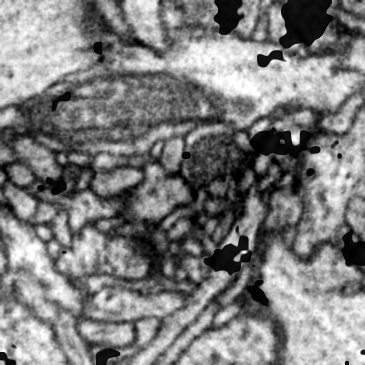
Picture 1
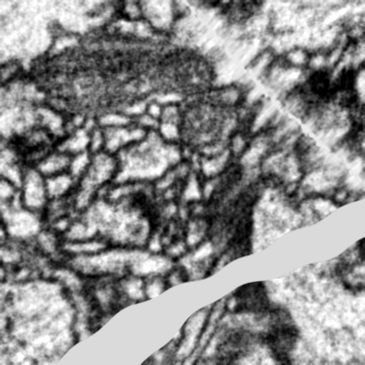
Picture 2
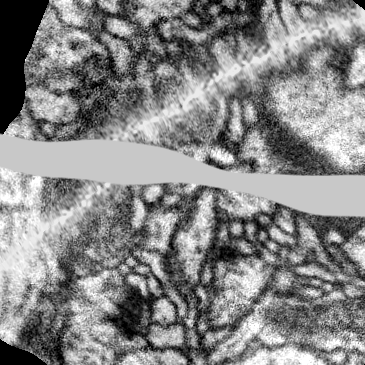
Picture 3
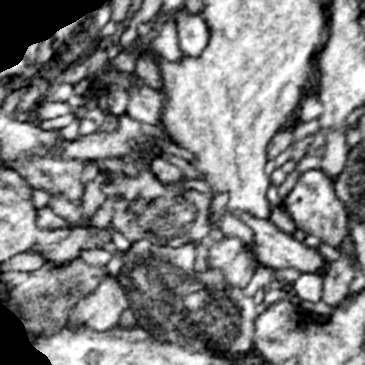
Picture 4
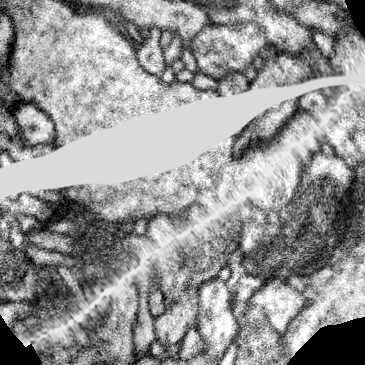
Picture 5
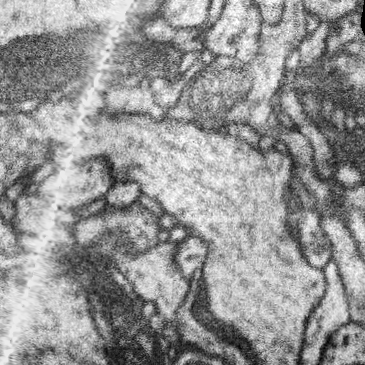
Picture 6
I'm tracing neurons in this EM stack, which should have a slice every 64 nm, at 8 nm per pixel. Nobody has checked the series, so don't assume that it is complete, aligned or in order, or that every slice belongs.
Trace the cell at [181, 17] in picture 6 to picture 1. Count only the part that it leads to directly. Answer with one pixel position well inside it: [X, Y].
[142, 4]

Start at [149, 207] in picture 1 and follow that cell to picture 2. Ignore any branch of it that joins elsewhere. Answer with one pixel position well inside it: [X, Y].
[151, 158]

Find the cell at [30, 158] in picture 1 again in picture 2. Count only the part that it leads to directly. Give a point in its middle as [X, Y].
[53, 122]

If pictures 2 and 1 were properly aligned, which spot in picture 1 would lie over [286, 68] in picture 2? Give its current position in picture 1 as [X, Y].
[300, 123]

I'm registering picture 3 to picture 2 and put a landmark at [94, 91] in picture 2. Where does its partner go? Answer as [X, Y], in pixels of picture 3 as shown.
[105, 238]

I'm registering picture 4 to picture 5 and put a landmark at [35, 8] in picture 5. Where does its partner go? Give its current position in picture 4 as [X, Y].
[312, 14]

